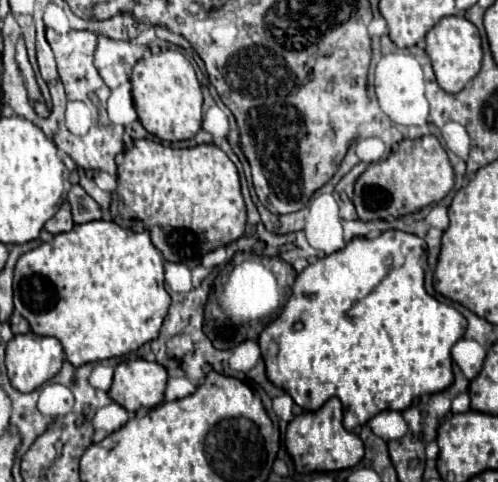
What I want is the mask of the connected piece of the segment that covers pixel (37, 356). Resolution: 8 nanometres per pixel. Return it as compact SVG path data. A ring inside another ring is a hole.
M34 332L18 334L6 346L8 378L18 392L32 392L40 388L44 382L48 382L58 374L58 370L62 368L62 362L64 362L64 348L56 338L50 338L50 336L38 336Z

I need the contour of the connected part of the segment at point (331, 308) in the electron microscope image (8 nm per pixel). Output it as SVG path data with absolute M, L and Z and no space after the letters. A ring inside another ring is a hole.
M386 230L382 232L378 238L354 238L350 240L342 250L330 254L330 256L322 256L318 260L314 260L312 264L308 264L304 268L304 272L298 274L294 286L292 286L292 296L286 304L286 308L282 310L282 314L272 322L268 324L260 338L258 338L258 344L262 348L262 358L264 358L264 364L266 364L266 374L270 378L272 384L276 384L278 388L282 388L284 392L288 392L292 396L292 400L308 410L308 412L314 412L318 410L330 396L338 396L342 400L342 406L346 408L344 412L344 426L348 430L354 430L356 426L362 426L366 424L370 418L374 418L378 412L382 410L406 410L414 398L422 396L422 394L438 394L438 392L444 392L452 380L454 380L454 374L452 374L452 358L450 358L450 348L464 336L464 330L466 330L466 318L452 306L448 304L442 304L438 302L434 296L430 296L424 288L424 268L426 268L426 260L428 260L428 250L426 250L426 242L414 234L408 234L408 232L402 232L402 230ZM386 258L392 258L392 264L384 264ZM296 322L302 322L302 330L294 330L294 324Z

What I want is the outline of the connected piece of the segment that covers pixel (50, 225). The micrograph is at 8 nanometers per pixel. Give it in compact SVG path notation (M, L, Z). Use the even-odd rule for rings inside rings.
M64 202L60 206L60 210L46 222L46 230L52 234L60 234L60 232L70 232L74 226L72 222L72 212L70 212L70 204Z

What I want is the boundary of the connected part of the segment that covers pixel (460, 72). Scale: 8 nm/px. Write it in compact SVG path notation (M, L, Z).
M464 16L442 18L426 36L426 54L432 60L440 88L450 94L460 92L480 72L482 66L482 42L478 28L474 28L474 24L470 24L470 20Z

